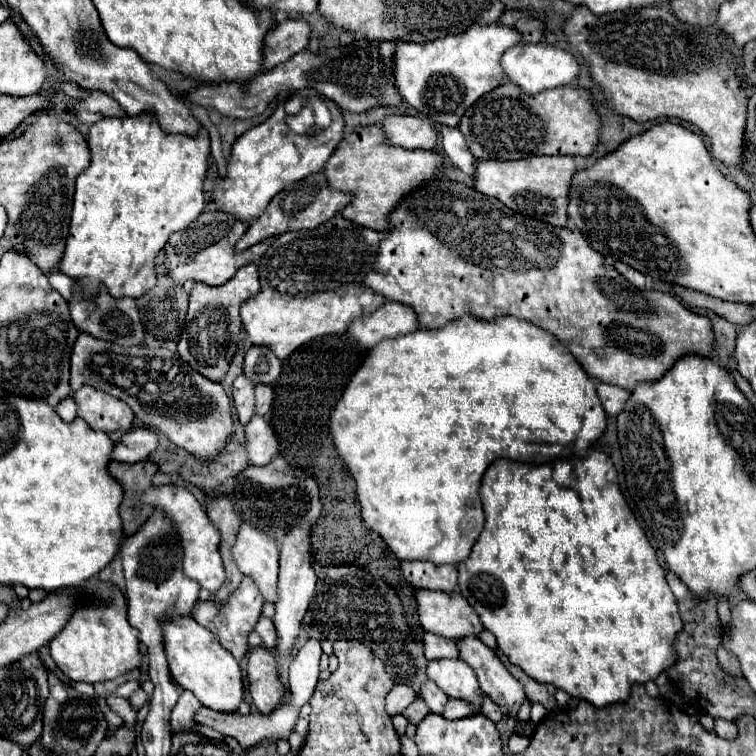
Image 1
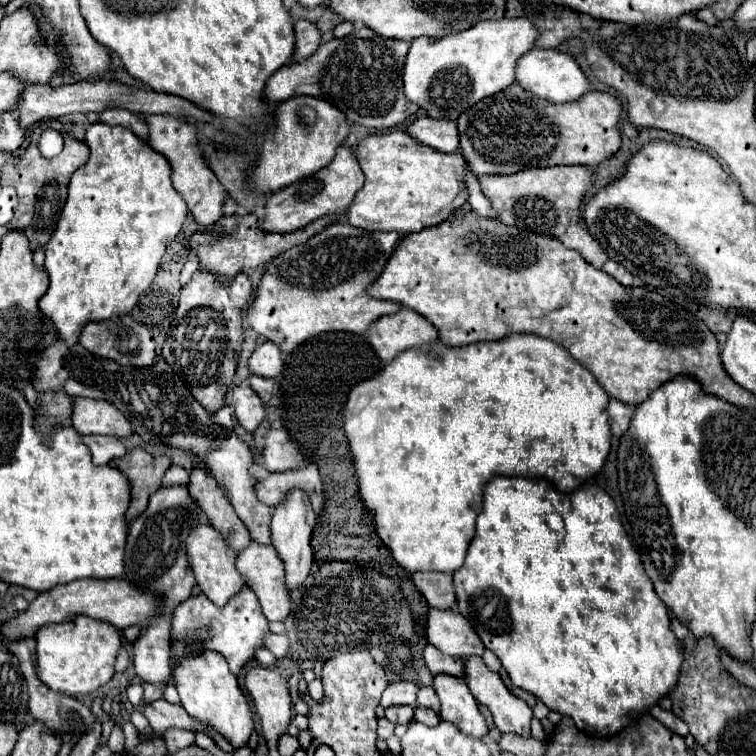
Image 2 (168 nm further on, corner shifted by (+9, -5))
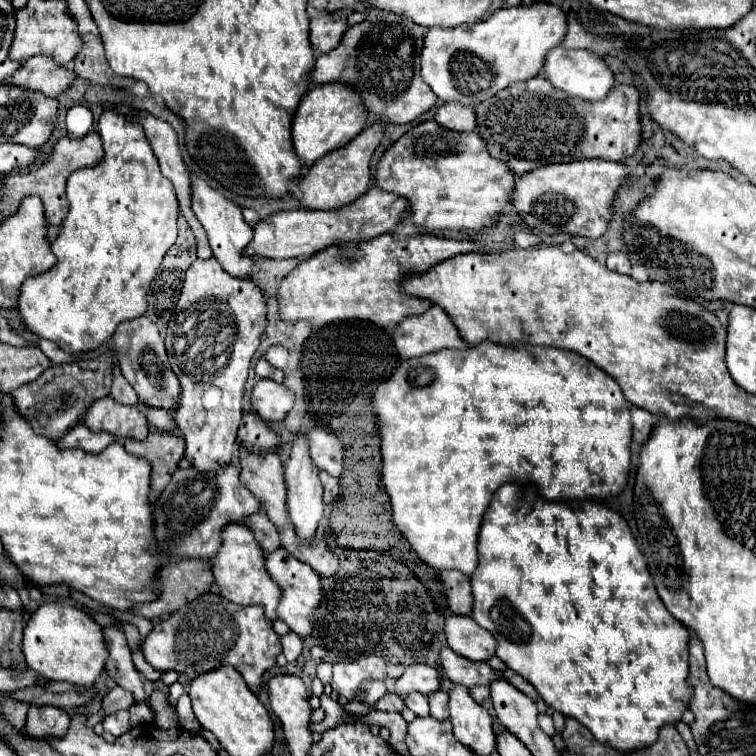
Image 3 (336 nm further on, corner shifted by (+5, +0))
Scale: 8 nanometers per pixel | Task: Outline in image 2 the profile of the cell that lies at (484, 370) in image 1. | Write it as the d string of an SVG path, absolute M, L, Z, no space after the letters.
M512 333L502 337L500 341L478 341L466 347L446 347L444 343L436 341L432 345L422 345L418 349L408 349L398 353L394 361L386 363L382 371L374 377L356 383L346 399L344 405L344 433L348 439L348 447L352 453L352 465L358 479L358 493L366 507L366 511L374 517L374 527L378 537L390 549L392 557L400 567L406 571L446 571L454 573L462 567L468 545L476 531L476 517L482 509L482 489L494 473L506 477L544 477L550 479L558 489L570 491L590 477L590 481L600 473L608 451L610 451L610 425L608 425L608 395L598 385L598 381L584 369L574 357L558 343L526 333Z

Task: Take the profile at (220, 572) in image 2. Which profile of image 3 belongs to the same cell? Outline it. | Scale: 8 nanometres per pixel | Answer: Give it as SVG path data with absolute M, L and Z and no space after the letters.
M230 524L222 530L224 544L220 546L218 554L212 560L212 572L216 576L216 584L220 588L220 594L240 606L250 606L258 604L264 608L266 620L274 622L276 616L276 606L280 602L280 586L270 578L264 560L266 552L260 548L260 544L254 540L254 534L244 526L244 524Z

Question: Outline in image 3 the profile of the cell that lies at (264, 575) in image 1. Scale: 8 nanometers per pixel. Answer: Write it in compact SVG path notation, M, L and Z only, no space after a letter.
M278 548L276 552L266 556L266 568L270 576L282 586L282 600L278 604L278 618L284 620L292 632L296 632L300 638L312 636L314 622L316 622L316 610L324 602L324 588L322 588L322 576L310 568L308 564L296 560L290 552L284 548Z

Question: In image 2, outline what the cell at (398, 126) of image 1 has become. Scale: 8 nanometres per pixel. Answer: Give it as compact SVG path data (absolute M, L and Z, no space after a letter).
M418 117L414 123L406 127L406 133L418 141L424 143L436 151L442 153L454 153L458 149L458 131L456 123L448 119L430 119L430 117Z

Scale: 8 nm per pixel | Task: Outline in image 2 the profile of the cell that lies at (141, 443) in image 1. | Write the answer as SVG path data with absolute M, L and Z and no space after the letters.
M88 435L88 437L84 437L84 443L90 447L92 461L96 465L106 465L112 459L126 455L126 445L118 437Z

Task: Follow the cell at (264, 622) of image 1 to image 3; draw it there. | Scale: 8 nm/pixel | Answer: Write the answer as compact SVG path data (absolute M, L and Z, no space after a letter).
M288 632L286 636L282 636L282 646L284 646L284 656L288 662L294 662L302 652L302 640L294 632Z

